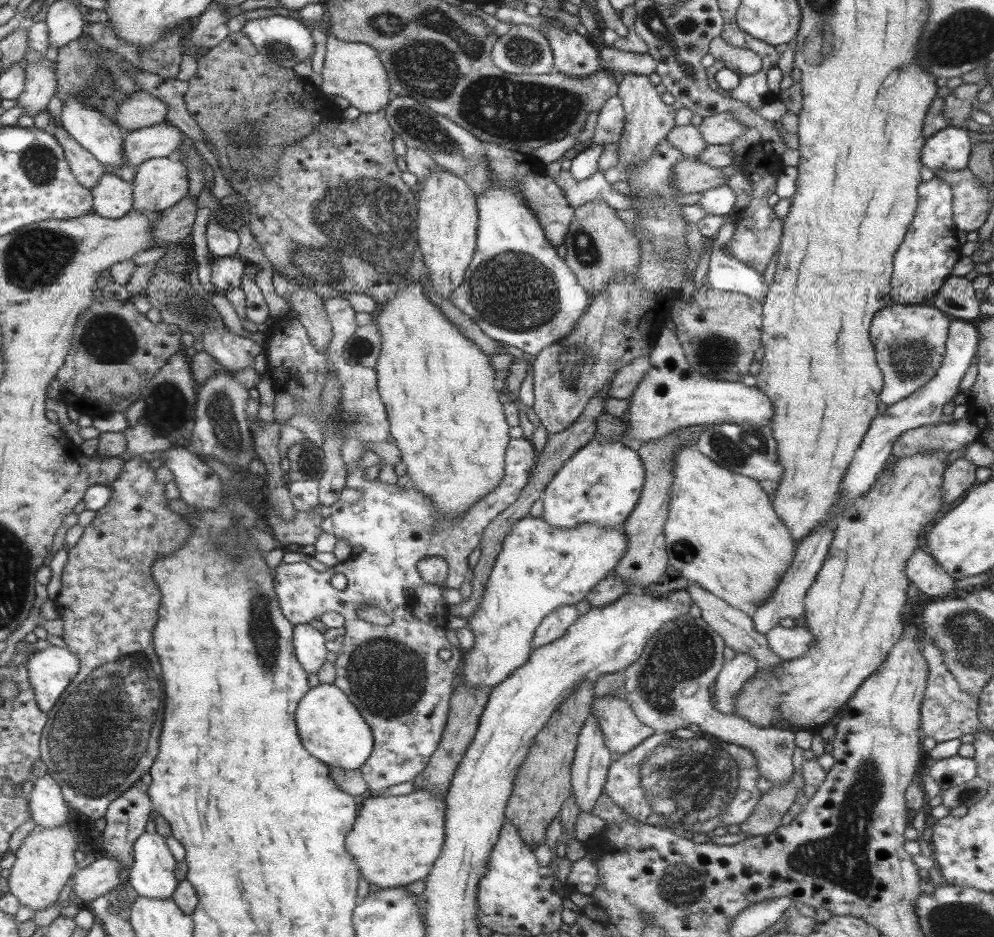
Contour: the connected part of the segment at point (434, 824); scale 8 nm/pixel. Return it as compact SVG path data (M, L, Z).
M413 789L398 796L367 794L359 803L356 824L346 835L345 849L352 854L360 876L379 888L404 887L427 878L444 846L444 796Z

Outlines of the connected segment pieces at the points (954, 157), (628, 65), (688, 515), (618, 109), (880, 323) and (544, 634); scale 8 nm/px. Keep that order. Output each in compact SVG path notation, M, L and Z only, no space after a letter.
M945 127L931 135L921 151L922 163L931 171L961 170L968 164L971 142L965 129Z
M605 46L600 53L601 62L606 64L606 70L611 68L618 70L623 75L625 73L642 74L647 77L651 72L655 72L656 62L649 53L633 53L620 51L613 47Z
M682 446L682 449L674 456L674 469L672 484L672 498L670 498L670 507L668 510L668 520L664 524L664 540L667 544L669 564L681 574L681 576L691 583L698 584L701 588L707 589L713 596L719 597L725 601L725 604L732 605L733 608L740 609L741 612L751 613L756 607L759 607L780 583L780 579L786 574L786 570L792 564L796 554L796 544L785 526L784 522L778 517L774 506L771 506L769 496L759 488L759 483L751 480L739 473L730 472L727 468L721 468L715 464L704 453L699 453L693 447Z
M615 95L609 97L604 106L598 111L596 127L592 138L588 143L611 144L619 141L621 131L624 127L624 108L620 98Z
M890 303L874 315L869 328L869 339L874 349L879 370L882 372L883 386L878 399L889 406L908 398L928 383L936 374L947 350L945 336L949 318L933 306L903 305Z
M566 604L554 608L541 619L540 626L536 628L533 635L533 649L559 639L576 622L580 615L575 609L575 605Z

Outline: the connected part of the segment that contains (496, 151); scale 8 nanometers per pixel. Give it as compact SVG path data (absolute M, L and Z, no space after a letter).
M482 143L485 144L492 182L488 188L476 195L479 220L475 256L465 272L464 282L452 292L449 301L477 324L489 339L519 348L527 357L533 357L573 332L575 324L590 305L590 299L584 288L576 283L577 278L572 270L563 264L563 258L559 258L553 247L545 241L535 215L531 213L531 209L527 209L525 198L518 189L520 176L543 175L544 165L532 155L521 154L515 149L501 149L492 143Z

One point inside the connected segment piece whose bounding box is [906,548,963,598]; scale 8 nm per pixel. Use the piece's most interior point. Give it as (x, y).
(922, 570)

